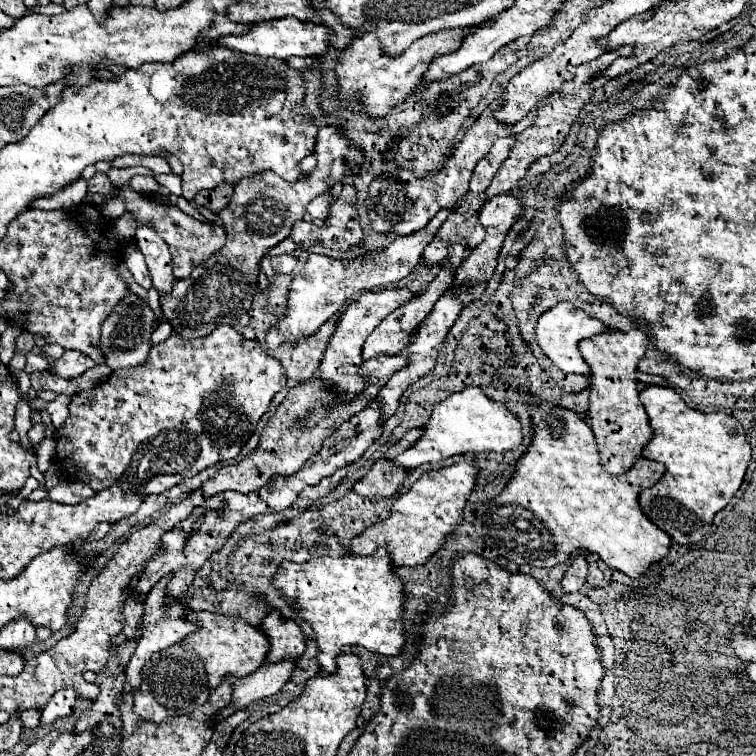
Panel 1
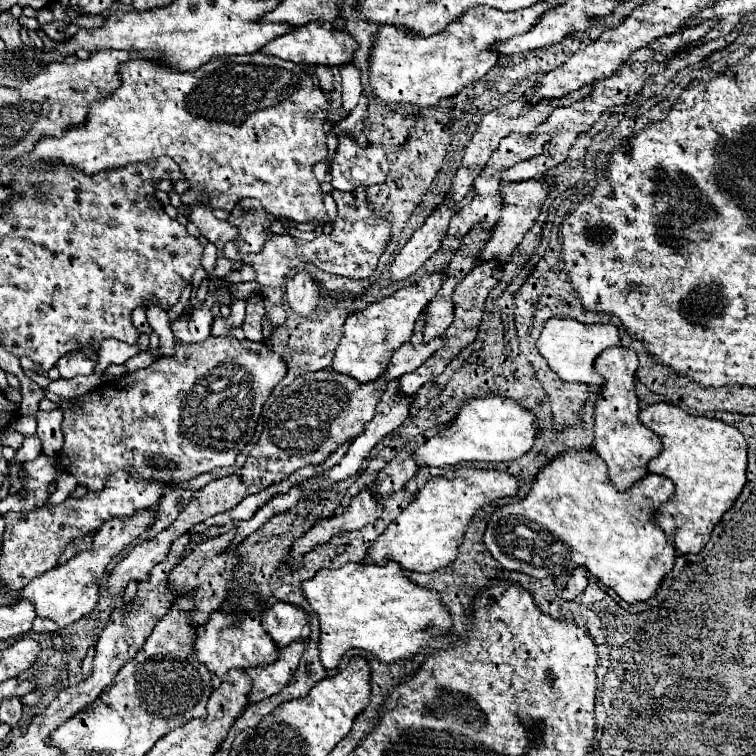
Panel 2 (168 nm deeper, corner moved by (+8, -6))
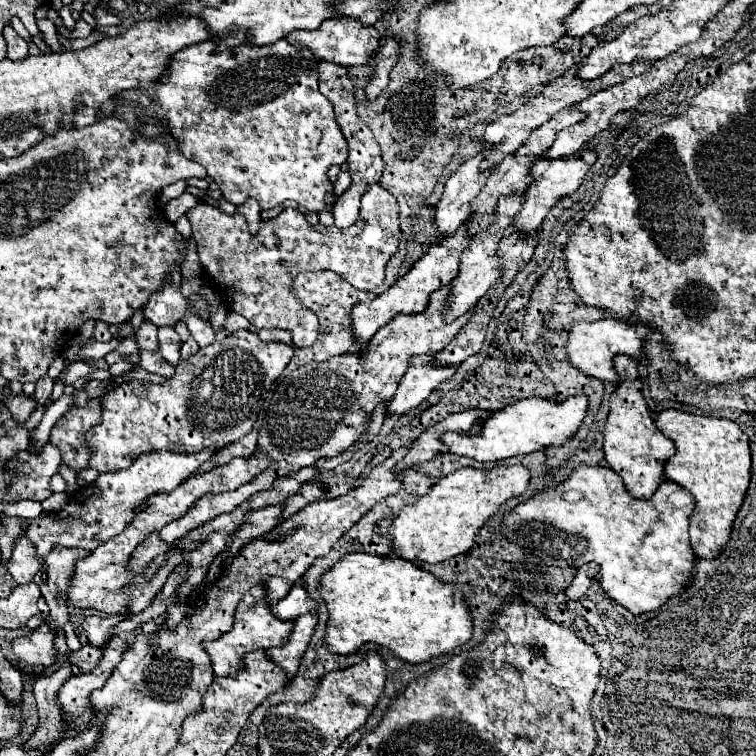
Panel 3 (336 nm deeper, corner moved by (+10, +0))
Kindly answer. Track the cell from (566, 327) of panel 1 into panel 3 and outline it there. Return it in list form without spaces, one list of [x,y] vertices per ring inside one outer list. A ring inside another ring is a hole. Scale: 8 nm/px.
[[[604,318],[604,320],[596,320],[596,322],[580,322],[580,324],[574,324],[568,332],[566,354],[568,354],[570,364],[576,370],[580,370],[582,374],[594,376],[602,382],[618,382],[618,374],[614,370],[612,358],[616,354],[626,354],[626,356],[640,360],[642,342],[648,332],[650,330],[644,324],[630,324],[624,320],[616,320],[616,318]]]

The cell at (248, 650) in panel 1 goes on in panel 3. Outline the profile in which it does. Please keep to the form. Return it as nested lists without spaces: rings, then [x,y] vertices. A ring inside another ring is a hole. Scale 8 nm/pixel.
[[[254,588],[244,596],[242,604],[238,606],[234,628],[228,634],[220,636],[218,640],[202,642],[202,644],[204,644],[204,650],[210,654],[214,674],[216,676],[228,676],[230,672],[236,672],[238,668],[242,668],[242,656],[246,652],[266,650],[266,648],[272,648],[272,646],[284,646],[288,642],[288,638],[290,638],[292,626],[294,626],[292,622],[278,622],[278,618],[274,618],[270,614],[270,606],[264,600],[264,590],[262,588]]]

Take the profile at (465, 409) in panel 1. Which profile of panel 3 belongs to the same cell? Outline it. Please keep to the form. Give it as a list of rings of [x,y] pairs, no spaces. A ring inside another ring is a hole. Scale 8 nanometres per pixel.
[[[572,396],[564,402],[550,402],[542,398],[522,398],[518,402],[506,404],[500,410],[490,412],[490,416],[472,426],[472,432],[446,432],[442,434],[442,446],[450,454],[468,456],[480,462],[498,462],[518,454],[530,454],[542,450],[550,444],[562,446],[582,424],[588,402],[586,396]]]

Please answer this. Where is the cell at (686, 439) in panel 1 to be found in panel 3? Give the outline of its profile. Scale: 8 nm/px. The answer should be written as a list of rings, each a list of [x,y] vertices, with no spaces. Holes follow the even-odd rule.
[[[674,408],[658,412],[654,422],[676,444],[676,454],[664,464],[666,478],[688,488],[696,498],[696,508],[690,516],[690,546],[698,558],[714,558],[730,536],[734,514],[750,482],[748,436],[728,418],[696,416]]]

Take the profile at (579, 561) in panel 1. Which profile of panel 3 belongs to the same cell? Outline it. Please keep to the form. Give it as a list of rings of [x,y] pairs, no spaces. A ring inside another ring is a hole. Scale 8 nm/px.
[[[578,572],[576,578],[572,580],[572,584],[566,588],[566,596],[568,596],[570,600],[578,600],[580,596],[586,594],[590,582],[592,582],[592,578],[590,578],[588,572]]]

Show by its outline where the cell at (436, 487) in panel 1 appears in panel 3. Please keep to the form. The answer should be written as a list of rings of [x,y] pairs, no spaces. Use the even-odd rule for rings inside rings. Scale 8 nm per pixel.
[[[496,466],[492,470],[460,468],[442,476],[416,506],[404,506],[402,512],[390,524],[392,552],[404,560],[438,564],[462,552],[468,552],[474,544],[478,528],[512,496],[520,496],[530,480],[530,472],[518,466]]]

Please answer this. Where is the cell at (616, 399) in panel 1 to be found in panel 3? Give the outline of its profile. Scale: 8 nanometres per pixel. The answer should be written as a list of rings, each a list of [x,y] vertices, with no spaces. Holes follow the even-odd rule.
[[[614,356],[614,368],[620,376],[616,392],[610,394],[610,412],[604,424],[604,460],[624,480],[624,486],[634,498],[650,498],[664,476],[664,460],[674,454],[674,442],[664,436],[644,402],[638,362],[630,356]]]

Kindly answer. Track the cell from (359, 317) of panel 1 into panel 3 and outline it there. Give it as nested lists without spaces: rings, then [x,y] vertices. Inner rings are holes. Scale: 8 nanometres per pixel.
[[[466,226],[458,228],[454,236],[450,238],[440,238],[438,244],[430,246],[428,252],[414,264],[414,268],[404,274],[396,284],[392,284],[384,294],[376,296],[368,304],[356,304],[352,308],[352,332],[354,332],[354,342],[360,346],[360,352],[366,350],[370,338],[376,334],[380,326],[384,326],[390,318],[398,314],[420,314],[428,306],[428,296],[430,292],[446,286],[452,278],[458,274],[458,260],[462,250],[468,246],[468,236],[466,236]]]

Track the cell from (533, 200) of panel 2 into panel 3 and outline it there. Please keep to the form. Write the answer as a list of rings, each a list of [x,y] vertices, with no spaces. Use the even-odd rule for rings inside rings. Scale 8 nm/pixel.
[[[580,150],[574,156],[566,156],[566,158],[558,158],[558,160],[538,160],[538,162],[534,162],[532,168],[530,168],[534,180],[528,184],[528,188],[524,192],[522,210],[512,220],[512,228],[518,230],[518,234],[534,232],[542,224],[548,210],[558,202],[558,198],[578,190],[584,174],[590,170],[590,166],[594,162],[596,162],[596,152],[590,152],[590,150]]]

